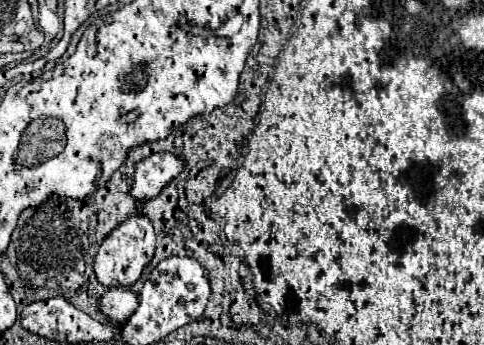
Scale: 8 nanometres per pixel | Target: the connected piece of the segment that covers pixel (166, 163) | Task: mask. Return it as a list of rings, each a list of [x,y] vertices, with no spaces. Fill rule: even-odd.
[[[171,152],[153,154],[137,164],[131,194],[135,198],[153,198],[181,170],[183,170],[183,160],[179,160],[175,154],[171,154]]]

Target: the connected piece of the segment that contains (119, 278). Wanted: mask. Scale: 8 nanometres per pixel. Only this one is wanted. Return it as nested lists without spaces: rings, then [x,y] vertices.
[[[133,216],[133,218],[125,220],[121,226],[117,226],[103,240],[99,254],[95,258],[97,280],[101,280],[101,284],[107,288],[133,286],[141,278],[143,268],[151,262],[153,254],[155,254],[155,232],[153,232],[151,220],[147,216]]]

